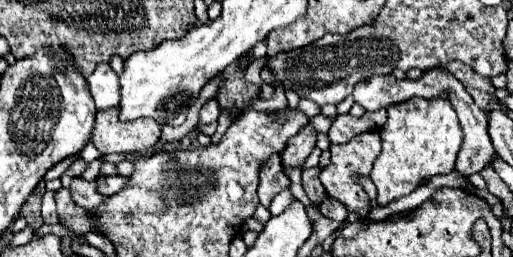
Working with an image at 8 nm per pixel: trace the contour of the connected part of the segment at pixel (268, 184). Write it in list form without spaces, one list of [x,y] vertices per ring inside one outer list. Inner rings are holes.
[[[276,154],[268,162],[264,162],[264,168],[260,172],[258,198],[260,198],[260,204],[264,208],[268,208],[270,202],[272,202],[272,198],[278,192],[290,188],[290,178],[286,174],[282,174],[282,170],[280,170],[280,158]],[[264,168],[266,168],[266,172],[264,172]]]

